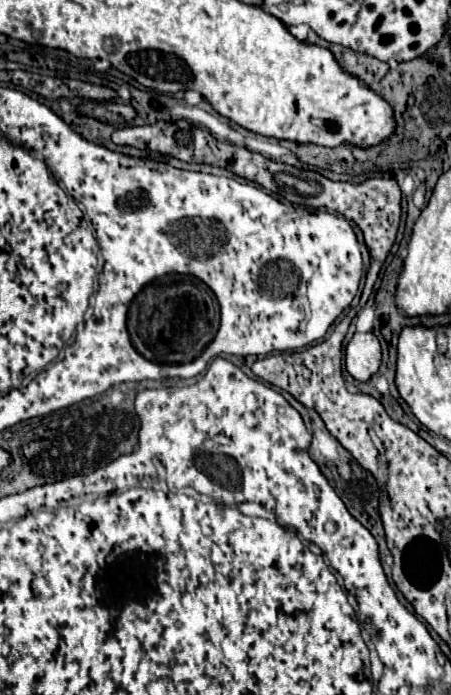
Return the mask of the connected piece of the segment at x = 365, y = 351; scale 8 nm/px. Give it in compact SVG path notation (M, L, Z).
M355 333L345 349L345 367L357 381L367 381L379 371L381 345L373 333Z

